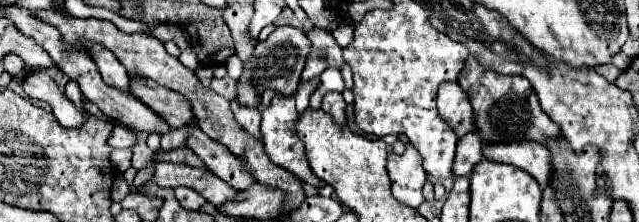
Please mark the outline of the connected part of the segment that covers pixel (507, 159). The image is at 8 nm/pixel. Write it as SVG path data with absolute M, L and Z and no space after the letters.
M510 141L510 145L484 145L482 155L490 161L508 163L530 173L542 187L550 183L550 151L536 141Z

